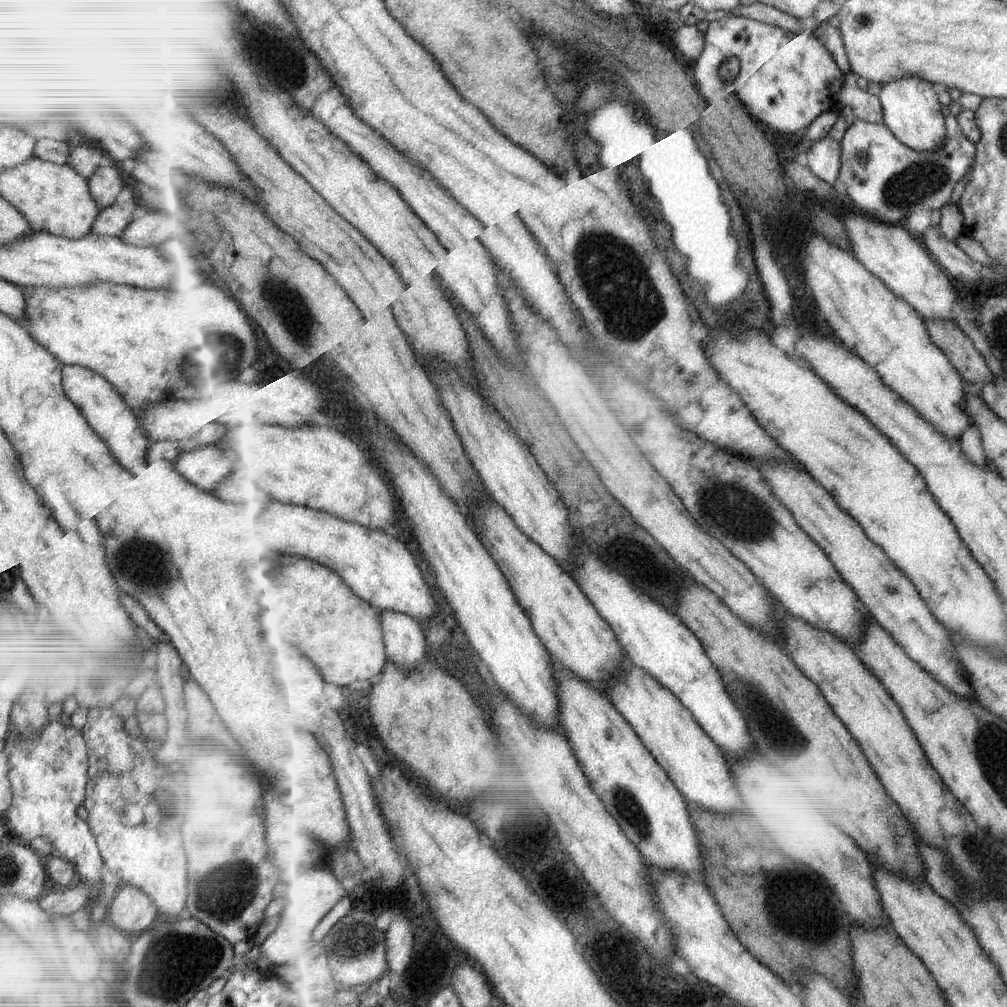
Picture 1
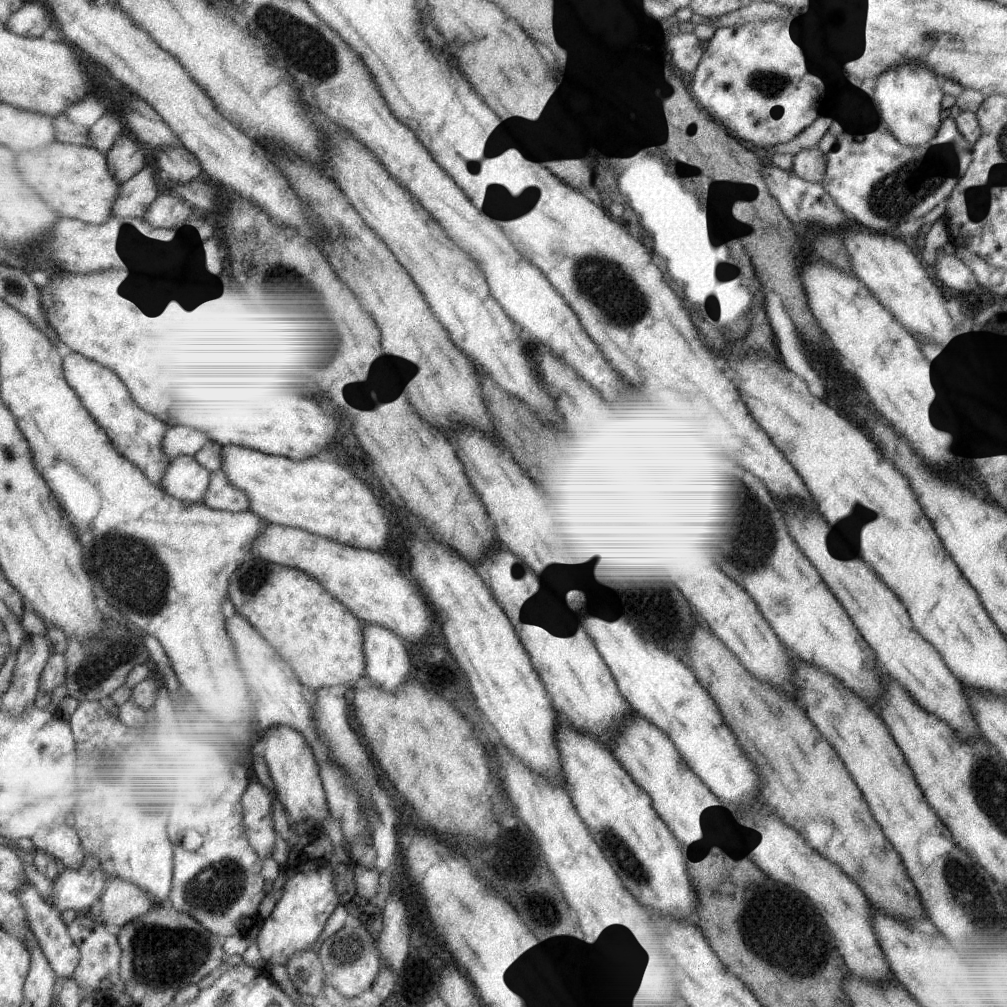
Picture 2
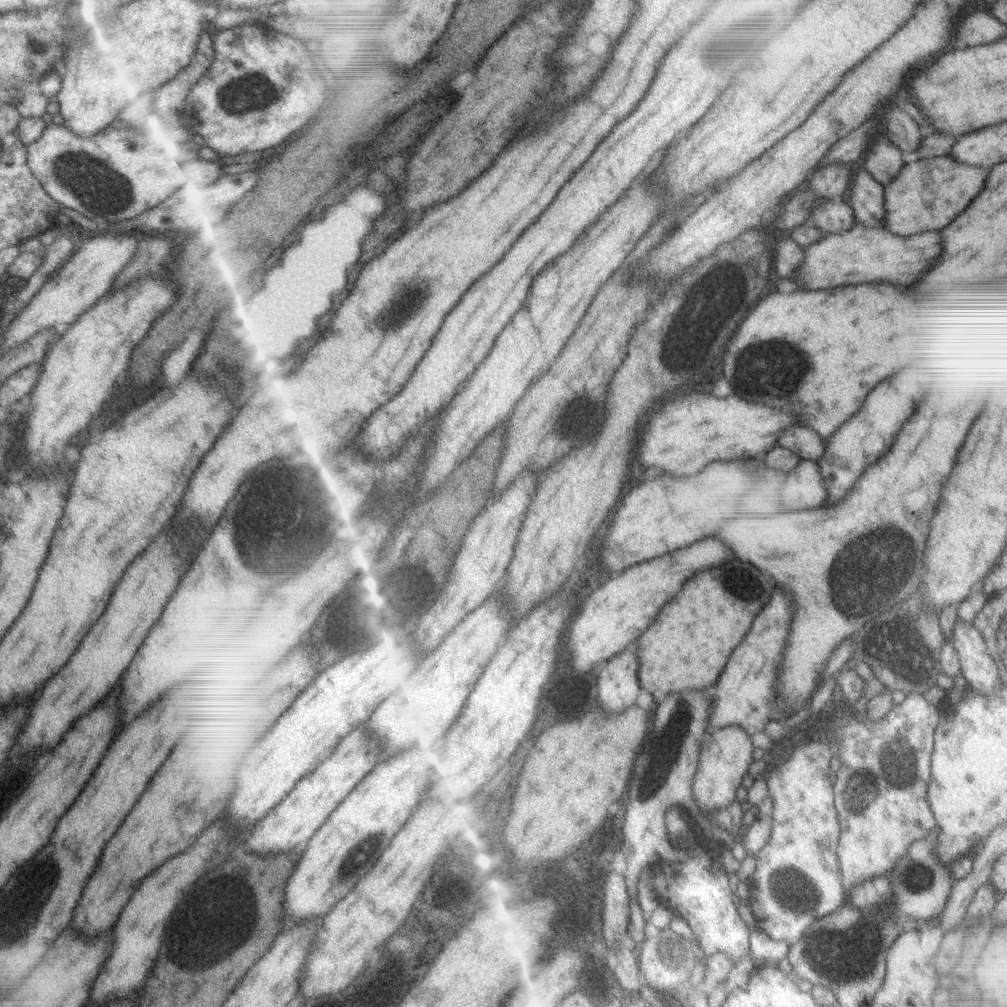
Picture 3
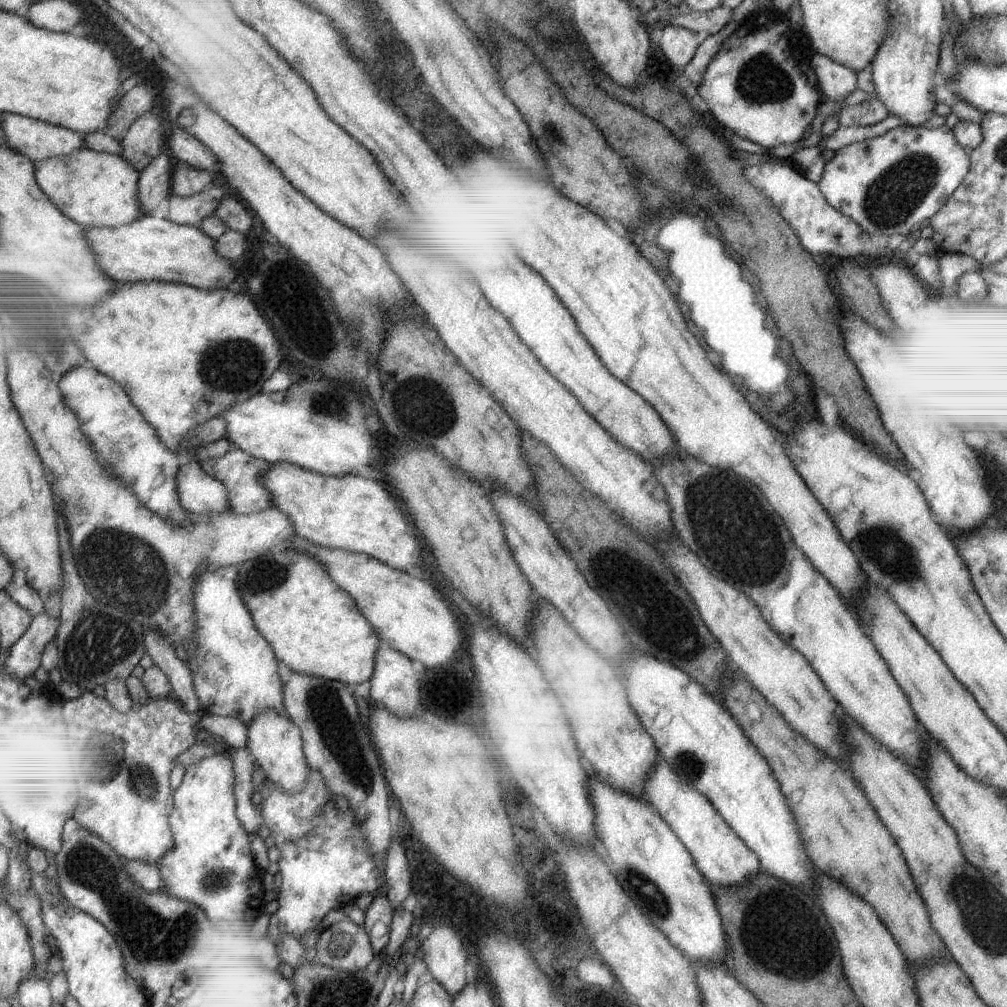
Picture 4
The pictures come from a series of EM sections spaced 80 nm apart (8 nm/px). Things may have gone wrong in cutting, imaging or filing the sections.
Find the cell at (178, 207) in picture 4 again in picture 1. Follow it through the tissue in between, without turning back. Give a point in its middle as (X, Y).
(152, 229)

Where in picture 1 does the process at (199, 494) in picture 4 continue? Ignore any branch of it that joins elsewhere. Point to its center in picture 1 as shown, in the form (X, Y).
(205, 468)

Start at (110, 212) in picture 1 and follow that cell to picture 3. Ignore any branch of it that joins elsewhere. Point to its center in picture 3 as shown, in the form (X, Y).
(865, 196)

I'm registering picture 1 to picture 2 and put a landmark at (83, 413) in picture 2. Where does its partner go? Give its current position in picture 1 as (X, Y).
(77, 425)

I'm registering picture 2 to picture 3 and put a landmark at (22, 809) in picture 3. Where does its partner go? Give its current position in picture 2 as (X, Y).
(987, 818)

